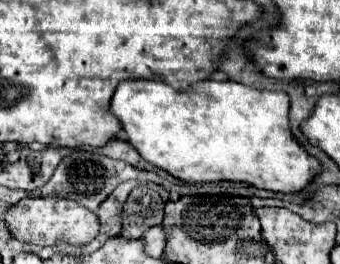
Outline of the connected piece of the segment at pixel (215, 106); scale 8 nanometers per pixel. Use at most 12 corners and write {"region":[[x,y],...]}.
{"region":[[123,80],[111,114],[183,182],[299,192],[289,96]]}

